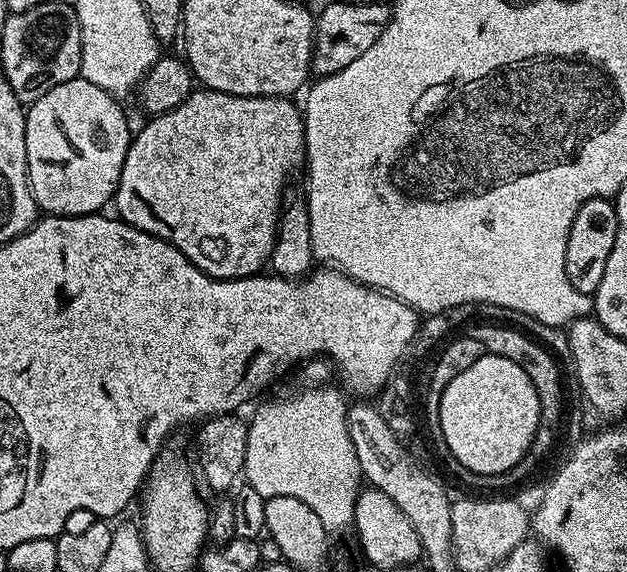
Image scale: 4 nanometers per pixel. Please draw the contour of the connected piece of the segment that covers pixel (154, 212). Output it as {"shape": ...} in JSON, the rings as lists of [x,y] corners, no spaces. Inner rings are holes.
{"shape":[[[195,88],[190,91],[190,95],[179,104],[176,108],[172,108],[168,112],[163,114],[153,115],[149,119],[150,123],[143,128],[142,131],[133,135],[130,147],[128,148],[128,156],[124,160],[124,168],[120,172],[120,180],[118,181],[118,187],[114,193],[112,199],[112,206],[115,206],[117,217],[126,222],[130,226],[135,226],[137,230],[143,230],[148,232],[152,236],[156,236],[160,240],[164,240],[168,244],[172,244],[179,250],[184,257],[192,264],[196,264],[196,268],[200,268],[208,276],[213,278],[251,278],[253,274],[259,273],[269,263],[270,254],[274,251],[274,245],[276,244],[276,236],[278,235],[278,219],[280,217],[280,211],[282,208],[282,199],[287,193],[288,187],[286,187],[286,181],[297,172],[298,169],[303,169],[306,160],[306,123],[304,121],[303,111],[294,103],[294,100],[290,98],[273,98],[272,96],[232,96],[231,94],[225,94],[224,92],[216,92],[215,90],[207,90],[205,88]]]}

